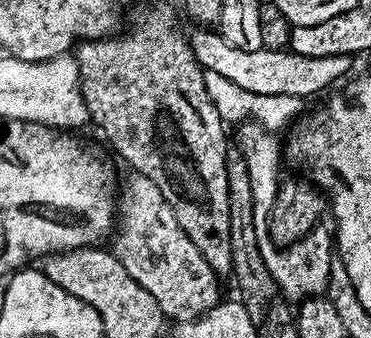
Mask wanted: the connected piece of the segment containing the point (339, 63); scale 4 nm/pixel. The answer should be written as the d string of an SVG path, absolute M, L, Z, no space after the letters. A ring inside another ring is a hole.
M197 29L194 35L188 36L189 44L193 47L195 57L201 62L204 70L214 70L222 77L227 77L228 81L233 81L240 88L250 90L251 93L257 94L275 94L290 95L293 98L304 100L307 95L317 95L320 91L331 86L336 79L344 80L350 74L349 63L350 56L336 55L335 57L303 57L299 53L291 50L283 51L240 51L235 49L235 45L231 45L224 37L213 29Z

